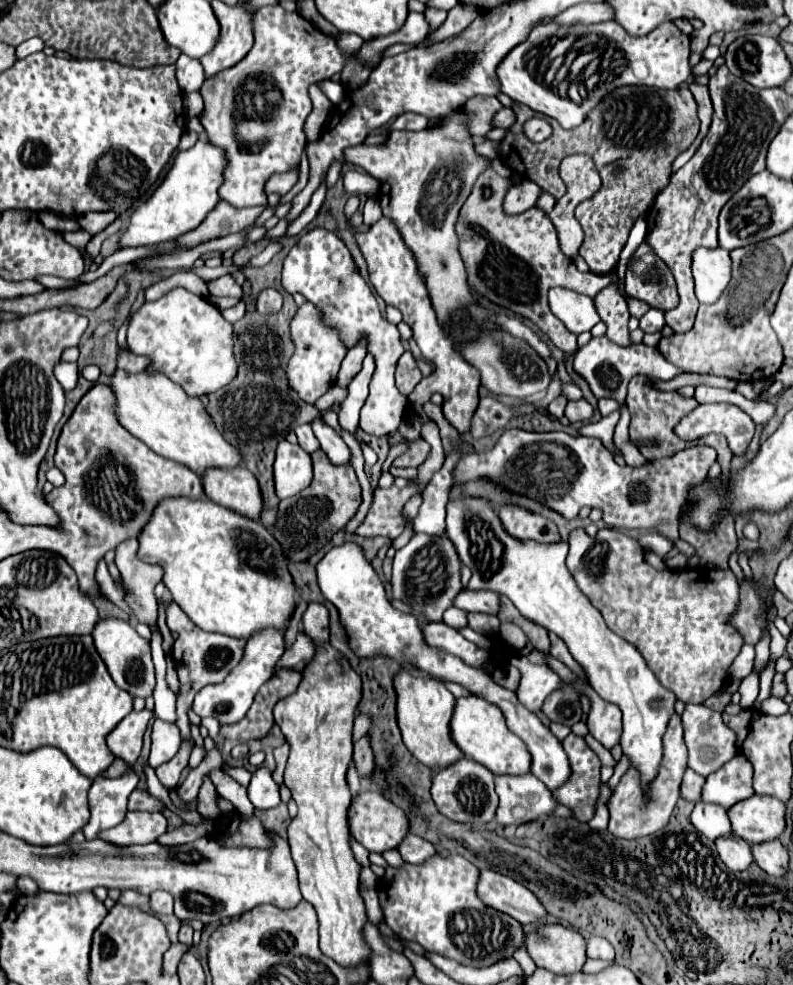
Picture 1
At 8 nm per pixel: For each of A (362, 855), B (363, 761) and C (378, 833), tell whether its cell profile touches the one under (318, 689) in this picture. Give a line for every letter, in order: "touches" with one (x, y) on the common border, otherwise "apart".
A: touches (352, 851)
B: touches (352, 752)
C: touches (346, 817)

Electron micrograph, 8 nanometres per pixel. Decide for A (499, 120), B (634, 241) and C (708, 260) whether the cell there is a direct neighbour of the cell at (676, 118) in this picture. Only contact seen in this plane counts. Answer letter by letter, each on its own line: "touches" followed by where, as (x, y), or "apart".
A: touches (514, 116)
B: touches (626, 241)
C: apart

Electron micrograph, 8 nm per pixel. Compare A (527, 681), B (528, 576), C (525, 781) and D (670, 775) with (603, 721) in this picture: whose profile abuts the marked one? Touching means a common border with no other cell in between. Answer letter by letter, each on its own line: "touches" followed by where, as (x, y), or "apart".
A: touches (556, 672)
B: touches (608, 702)
C: apart
D: apart

